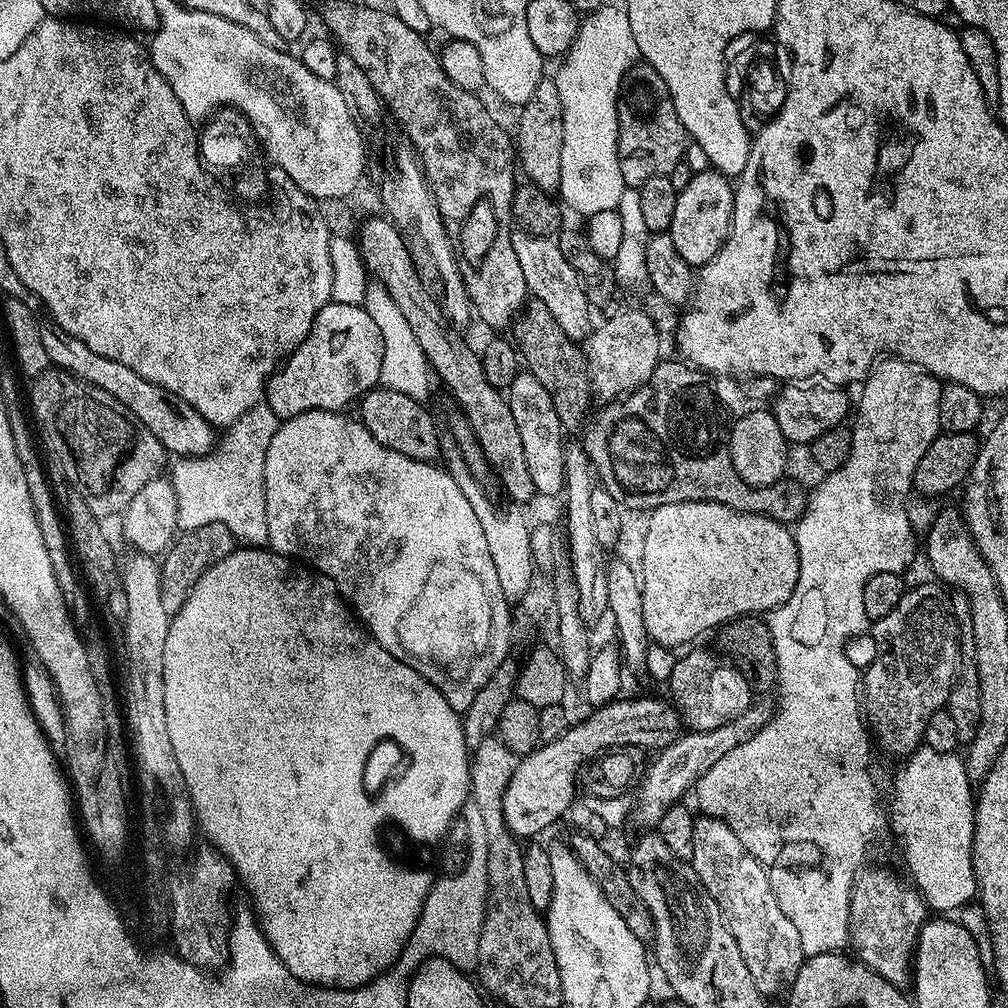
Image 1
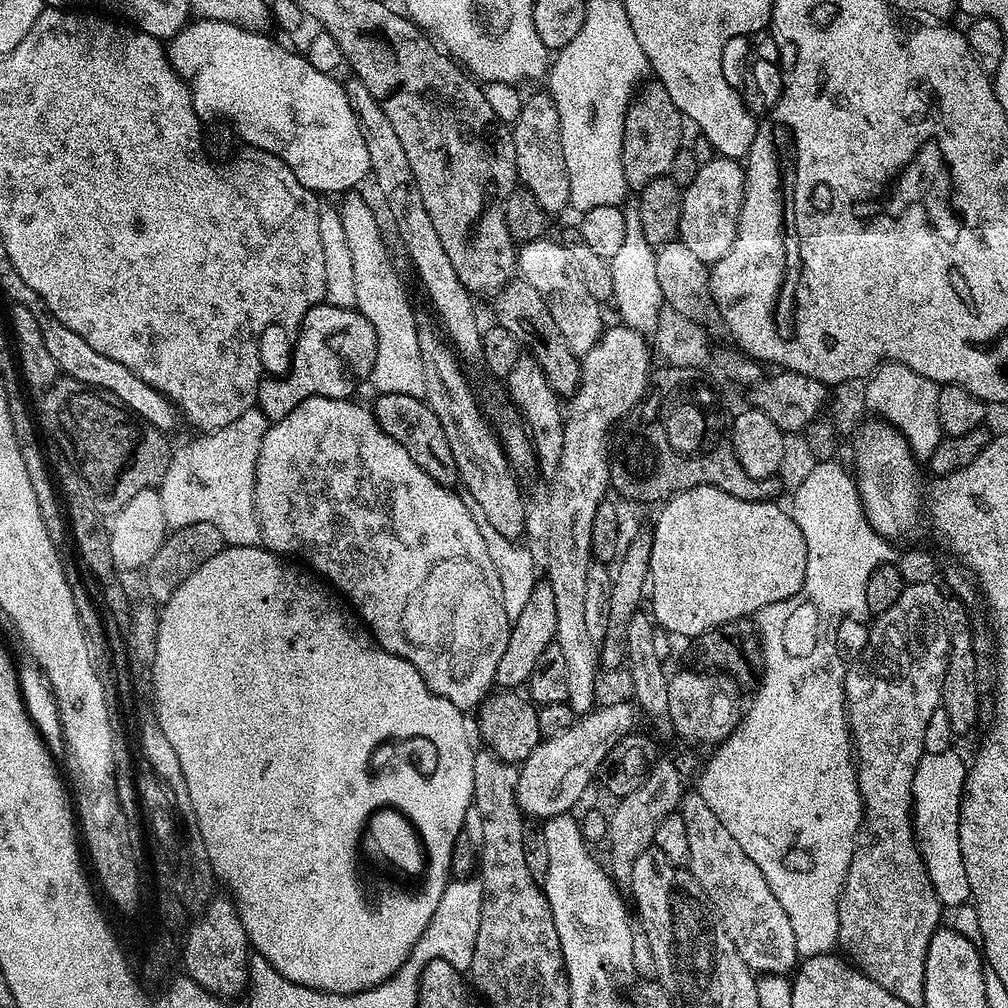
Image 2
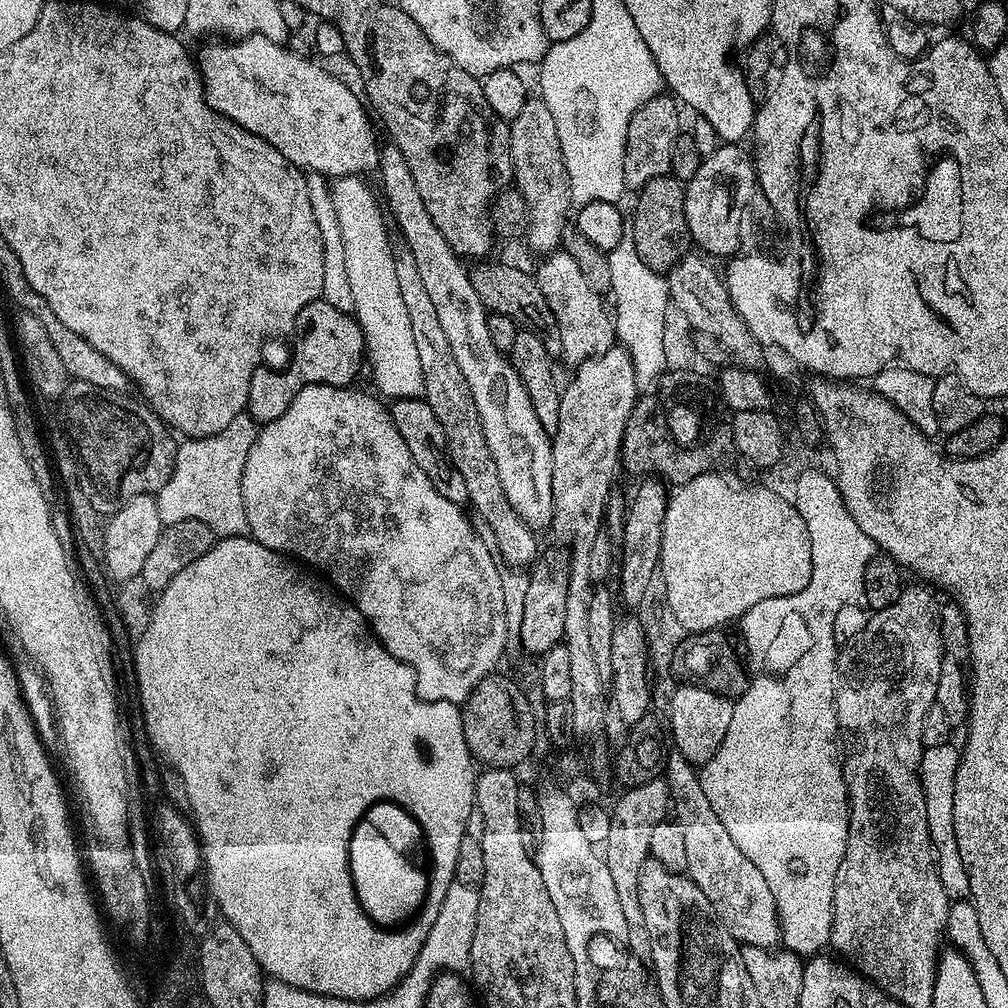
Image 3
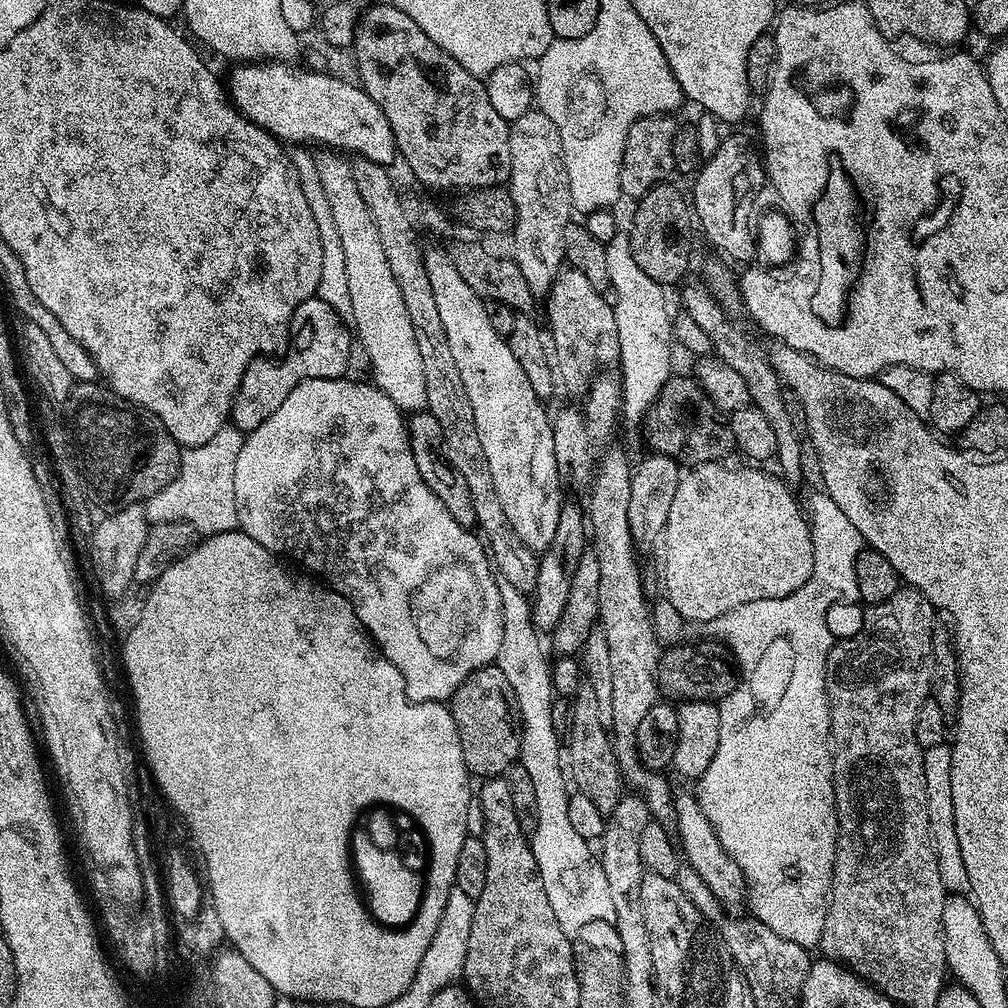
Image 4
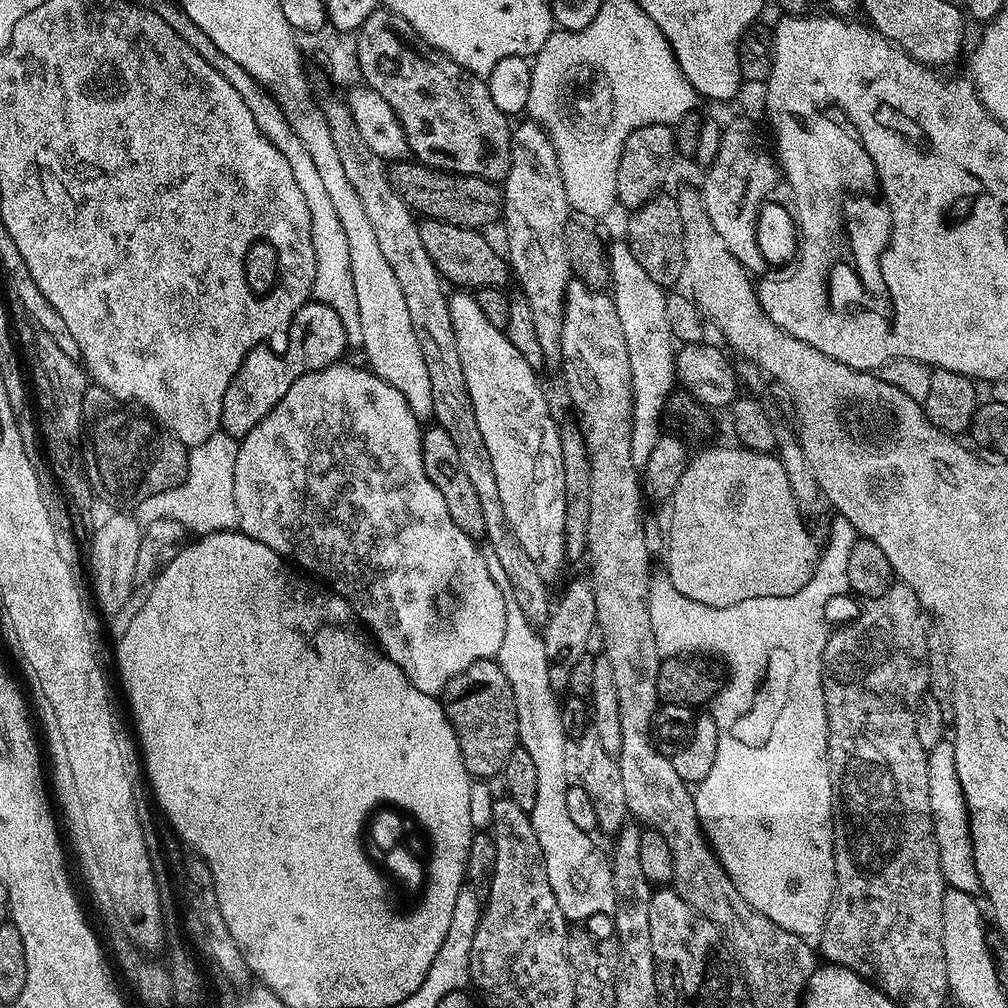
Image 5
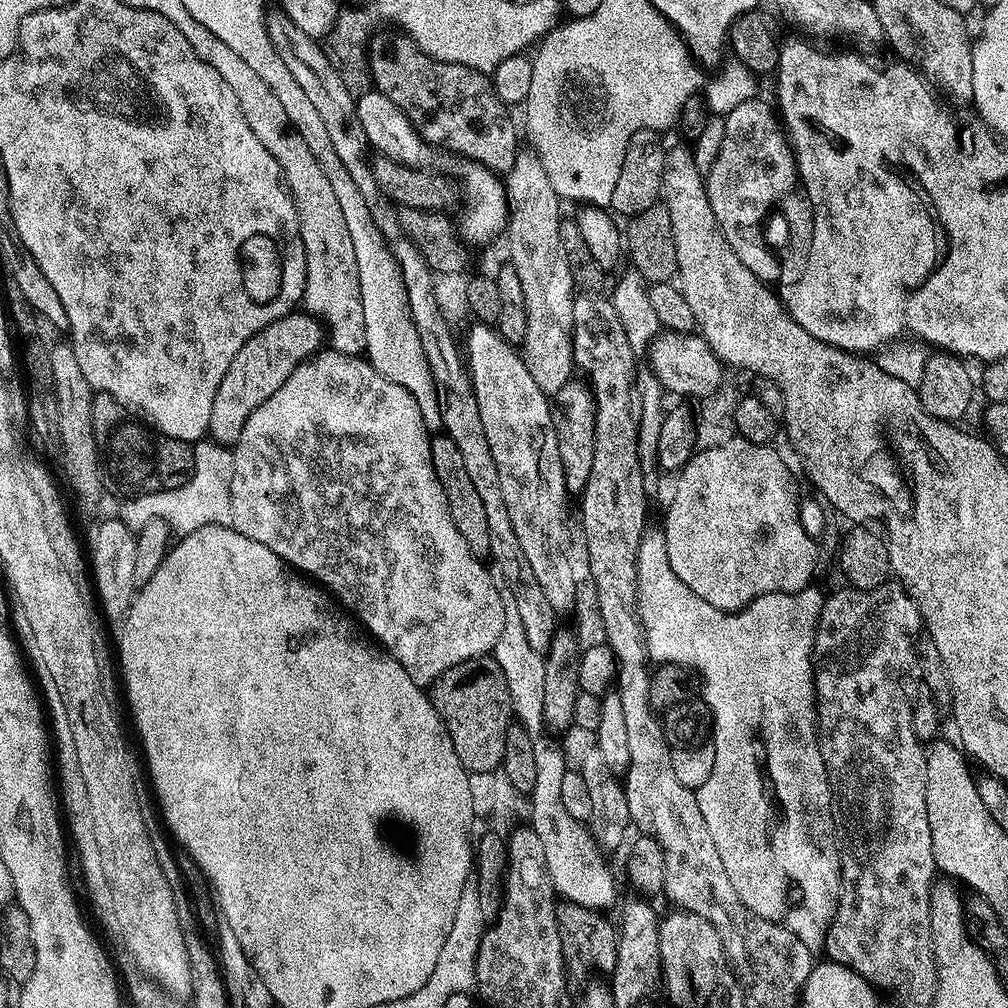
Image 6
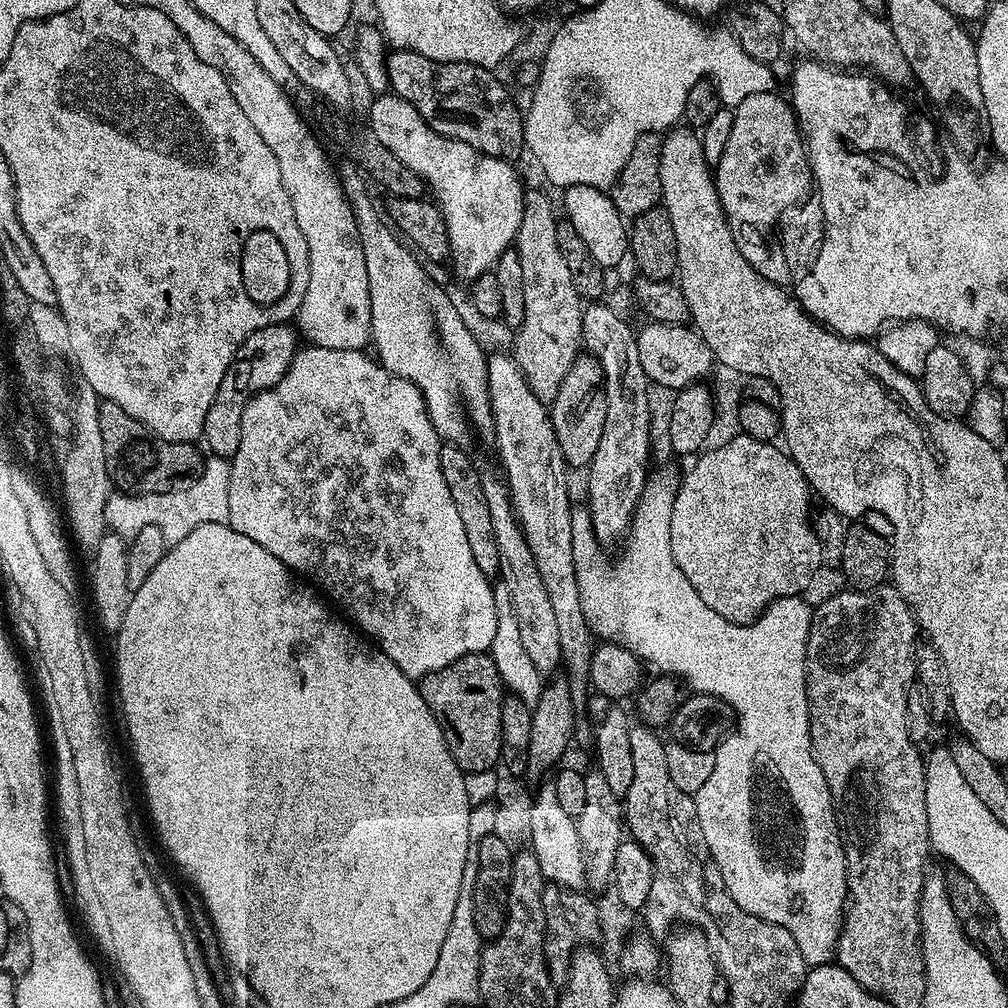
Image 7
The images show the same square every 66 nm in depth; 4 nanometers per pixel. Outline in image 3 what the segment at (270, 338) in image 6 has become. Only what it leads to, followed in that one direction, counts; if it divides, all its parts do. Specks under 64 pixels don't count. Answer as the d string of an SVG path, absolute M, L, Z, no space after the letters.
M323 298L310 302L310 306L306 306L300 311L294 323L294 332L295 330L296 345L292 348L292 361L289 362L288 369L285 372L276 373L271 372L267 366L261 366L250 378L246 412L256 421L257 425L263 426L274 422L274 418L282 418L282 414L286 414L286 406L290 406L290 402L294 402L298 390L302 390L307 384L329 384L339 388L351 385L352 379L360 372L360 364L362 368L365 363L364 335L355 315L342 310L334 310L334 306L330 306Z

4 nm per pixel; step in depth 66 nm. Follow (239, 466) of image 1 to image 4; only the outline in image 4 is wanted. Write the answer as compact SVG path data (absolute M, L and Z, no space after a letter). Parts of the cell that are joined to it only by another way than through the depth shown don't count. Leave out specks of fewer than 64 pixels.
M225 426L197 448L189 448L181 455L180 472L157 496L146 501L149 521L183 520L190 522L201 534L230 532L239 525L234 498L234 466L244 445L245 433L235 426Z

